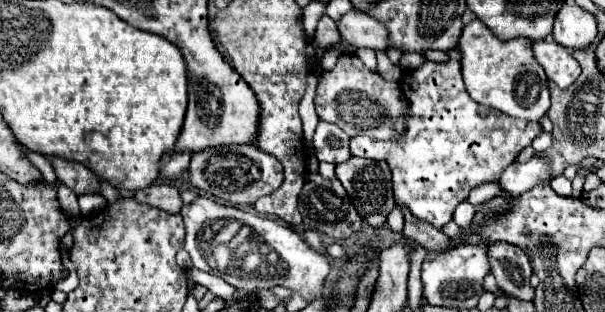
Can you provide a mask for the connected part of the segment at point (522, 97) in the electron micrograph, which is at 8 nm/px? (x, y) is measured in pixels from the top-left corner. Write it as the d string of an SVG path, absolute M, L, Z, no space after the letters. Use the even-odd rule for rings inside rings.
M473 20L463 28L459 48L463 52L463 80L469 96L493 110L503 114L541 120L549 110L549 88L543 68L537 64L531 52L531 42L527 38L499 40L481 20Z

